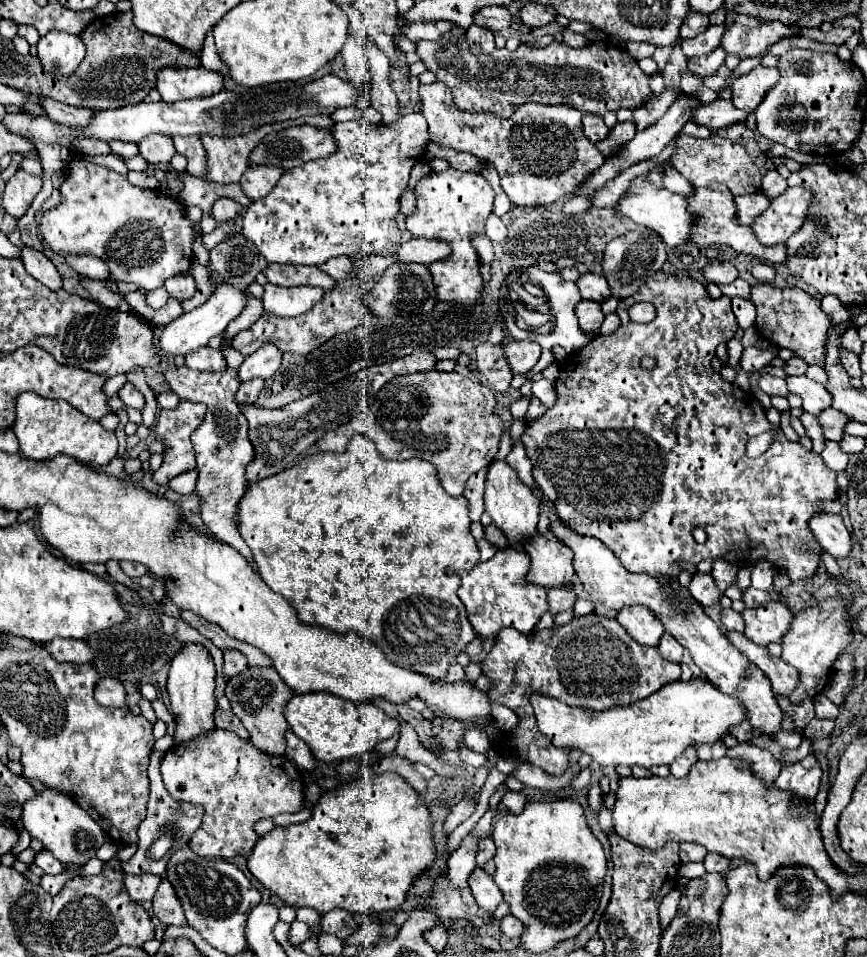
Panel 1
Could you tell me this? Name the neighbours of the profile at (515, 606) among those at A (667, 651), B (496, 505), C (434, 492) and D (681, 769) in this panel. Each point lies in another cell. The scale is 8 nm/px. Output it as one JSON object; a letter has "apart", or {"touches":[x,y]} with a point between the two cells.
{"A":"apart","B":{"touches":[516,548]},"C":{"touches":[466,611]},"D":"apart"}

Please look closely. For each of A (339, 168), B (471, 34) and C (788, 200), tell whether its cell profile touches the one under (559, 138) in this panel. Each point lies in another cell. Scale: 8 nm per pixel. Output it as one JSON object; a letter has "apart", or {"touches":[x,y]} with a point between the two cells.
{"A":{"touches":[427,125]},"B":{"touches":[512,110]},"C":"apart"}

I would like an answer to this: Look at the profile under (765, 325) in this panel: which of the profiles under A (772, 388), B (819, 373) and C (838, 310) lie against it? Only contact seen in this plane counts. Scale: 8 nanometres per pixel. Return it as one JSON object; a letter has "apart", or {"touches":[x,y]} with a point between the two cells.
{"A":"apart","B":{"touches":[817,365]},"C":{"touches":[826,313]}}

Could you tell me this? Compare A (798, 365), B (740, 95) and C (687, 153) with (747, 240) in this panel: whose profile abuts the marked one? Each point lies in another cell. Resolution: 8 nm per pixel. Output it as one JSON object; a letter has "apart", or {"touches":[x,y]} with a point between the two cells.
{"A":"apart","B":"apart","C":{"touches":[718,183]}}

